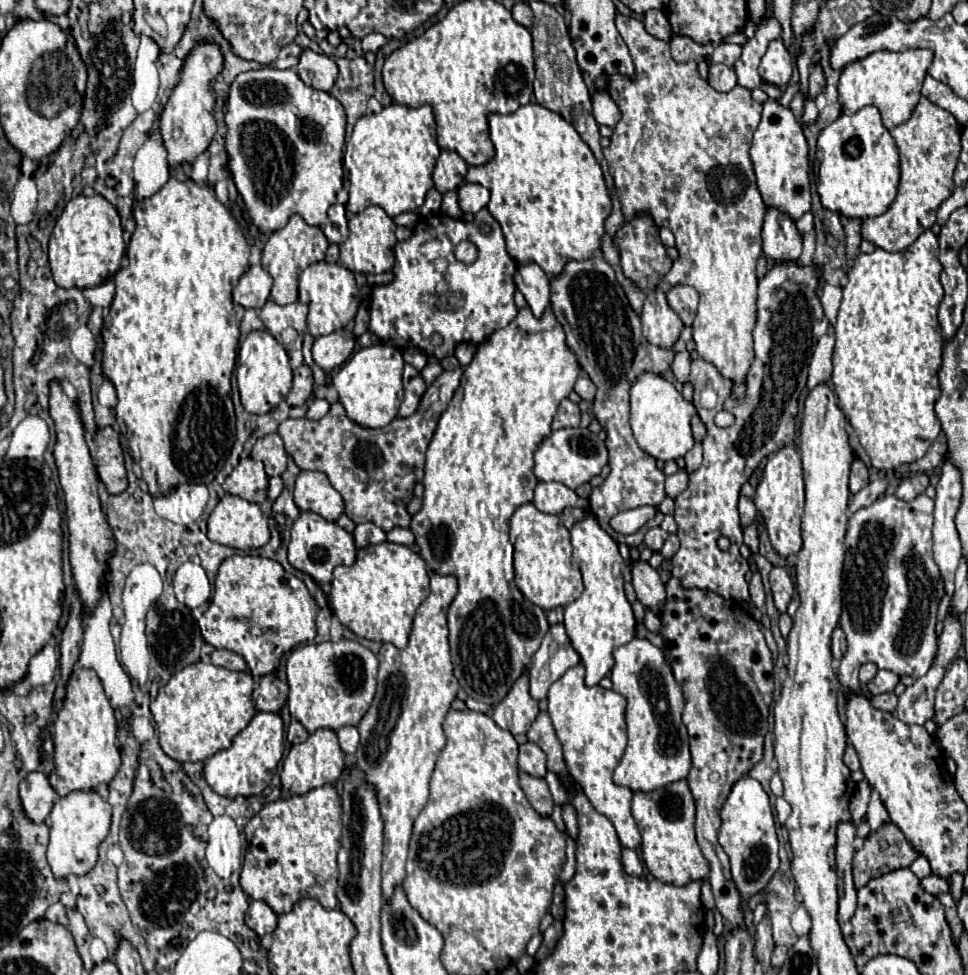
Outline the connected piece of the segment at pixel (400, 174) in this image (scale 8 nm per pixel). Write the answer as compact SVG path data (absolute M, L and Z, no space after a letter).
M392 103L380 113L360 117L343 158L350 182L346 209L350 213L360 213L368 205L378 205L390 217L418 211L426 191L434 187L432 171L438 157L440 147L436 143L436 121L430 105L408 107Z

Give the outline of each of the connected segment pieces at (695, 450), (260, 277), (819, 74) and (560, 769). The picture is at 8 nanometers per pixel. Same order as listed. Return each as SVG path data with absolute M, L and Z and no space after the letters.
M696 443L690 449L690 453L686 453L684 461L686 461L686 471L688 473L694 473L700 467L700 463L702 463L702 443Z
M256 265L256 267L250 267L240 277L238 285L234 287L234 301L246 309L262 307L270 297L270 289L272 289L270 273L260 265Z
M813 63L809 74L809 91L811 99L815 99L825 86L825 78L822 68L818 63Z
M538 713L536 721L532 723L530 731L526 733L528 739L532 743L536 743L548 757L548 771L556 773L560 779L568 777L568 769L566 769L566 761L562 755L562 745L554 733L552 721L548 717L548 713Z

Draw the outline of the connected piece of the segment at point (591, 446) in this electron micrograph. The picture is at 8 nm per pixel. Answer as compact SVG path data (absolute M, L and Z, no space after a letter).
M584 427L558 429L540 443L534 453L534 463L534 475L538 481L558 481L570 489L576 489L600 473L600 469L608 463L608 453L604 441Z

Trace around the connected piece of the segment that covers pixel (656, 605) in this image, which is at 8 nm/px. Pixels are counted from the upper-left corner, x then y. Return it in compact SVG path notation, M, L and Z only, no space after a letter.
M642 559L632 561L632 585L634 585L636 595L642 601L642 605L652 607L654 611L658 611L662 607L662 601L666 597L664 583L662 583L658 571L648 561L642 561Z

